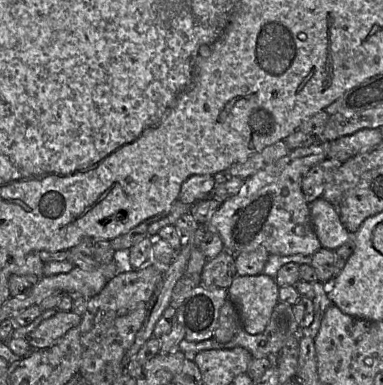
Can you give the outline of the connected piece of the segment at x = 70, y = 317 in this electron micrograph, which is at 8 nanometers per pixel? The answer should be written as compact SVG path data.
M58 310L54 316L40 323L25 339L32 349L49 348L69 330L77 327L81 317L71 311Z

